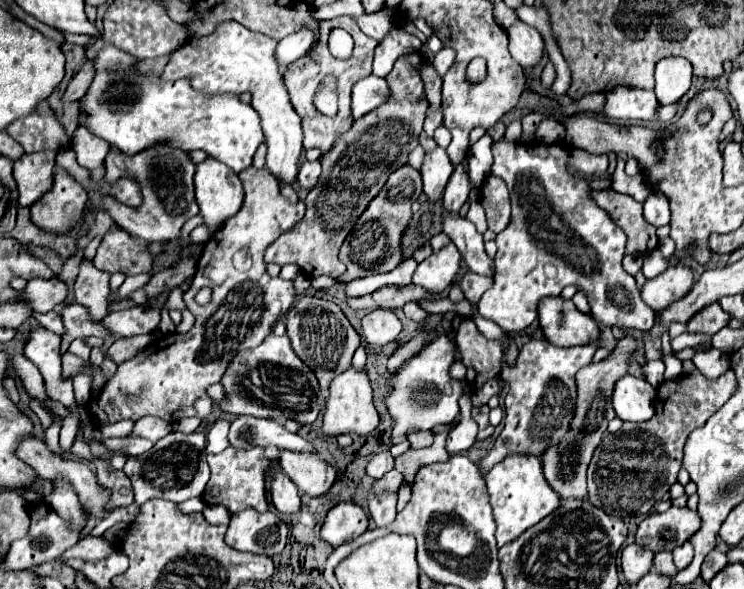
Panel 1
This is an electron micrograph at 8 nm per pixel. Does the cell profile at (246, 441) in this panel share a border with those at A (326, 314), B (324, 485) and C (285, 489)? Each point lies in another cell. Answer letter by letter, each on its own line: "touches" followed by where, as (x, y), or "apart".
A: apart
B: touches (299, 451)
C: apart

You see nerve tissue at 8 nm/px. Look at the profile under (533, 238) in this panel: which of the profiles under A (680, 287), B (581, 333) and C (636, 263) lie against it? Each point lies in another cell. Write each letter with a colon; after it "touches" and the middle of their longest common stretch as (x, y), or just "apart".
A: touches (645, 303)
B: touches (541, 301)
C: touches (623, 267)

